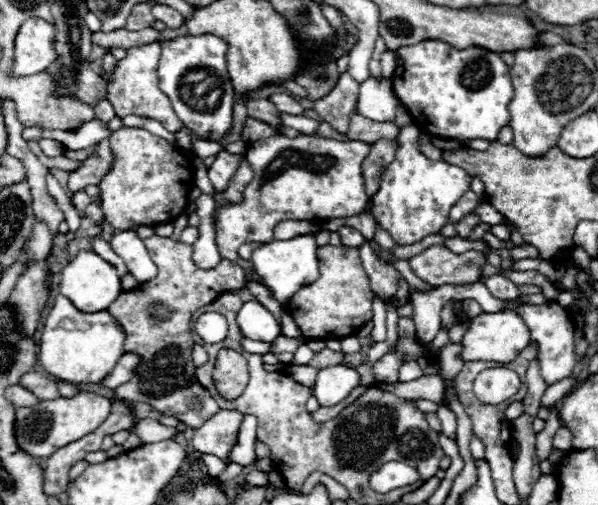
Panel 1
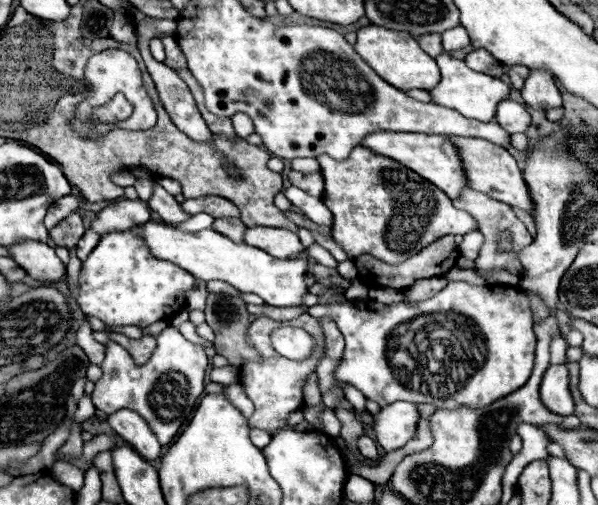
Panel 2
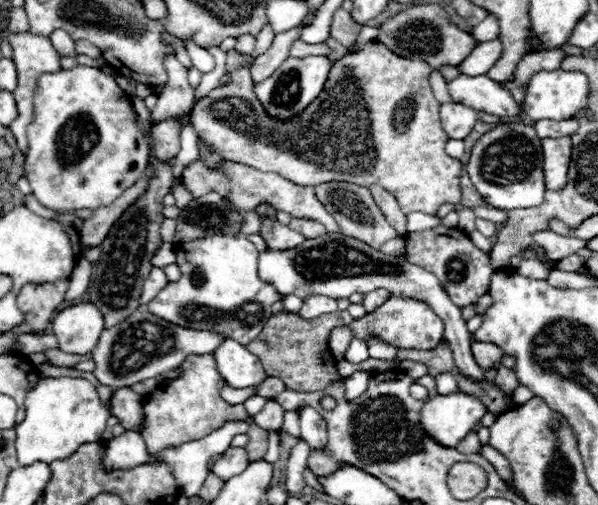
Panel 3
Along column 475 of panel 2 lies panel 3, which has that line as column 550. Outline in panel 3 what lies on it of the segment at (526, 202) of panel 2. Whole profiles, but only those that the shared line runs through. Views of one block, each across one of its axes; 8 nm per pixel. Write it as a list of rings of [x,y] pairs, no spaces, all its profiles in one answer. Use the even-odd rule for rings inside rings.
[[[544,138],[544,180],[548,182],[548,190],[560,190],[566,184],[568,164],[572,156],[572,138]]]

